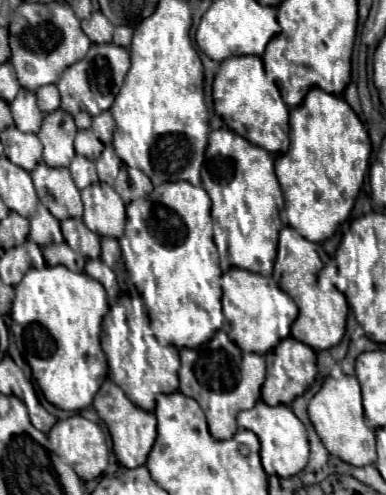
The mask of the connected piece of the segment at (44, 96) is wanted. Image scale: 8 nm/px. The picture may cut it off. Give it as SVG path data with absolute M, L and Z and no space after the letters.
M56 85L40 87L36 91L36 97L38 97L38 107L42 109L42 113L50 113L60 107L60 93L58 93Z

